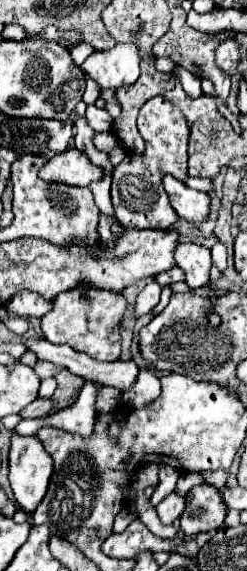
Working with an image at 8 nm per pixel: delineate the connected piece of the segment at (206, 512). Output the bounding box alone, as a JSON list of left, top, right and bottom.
[180,484,226,536]

